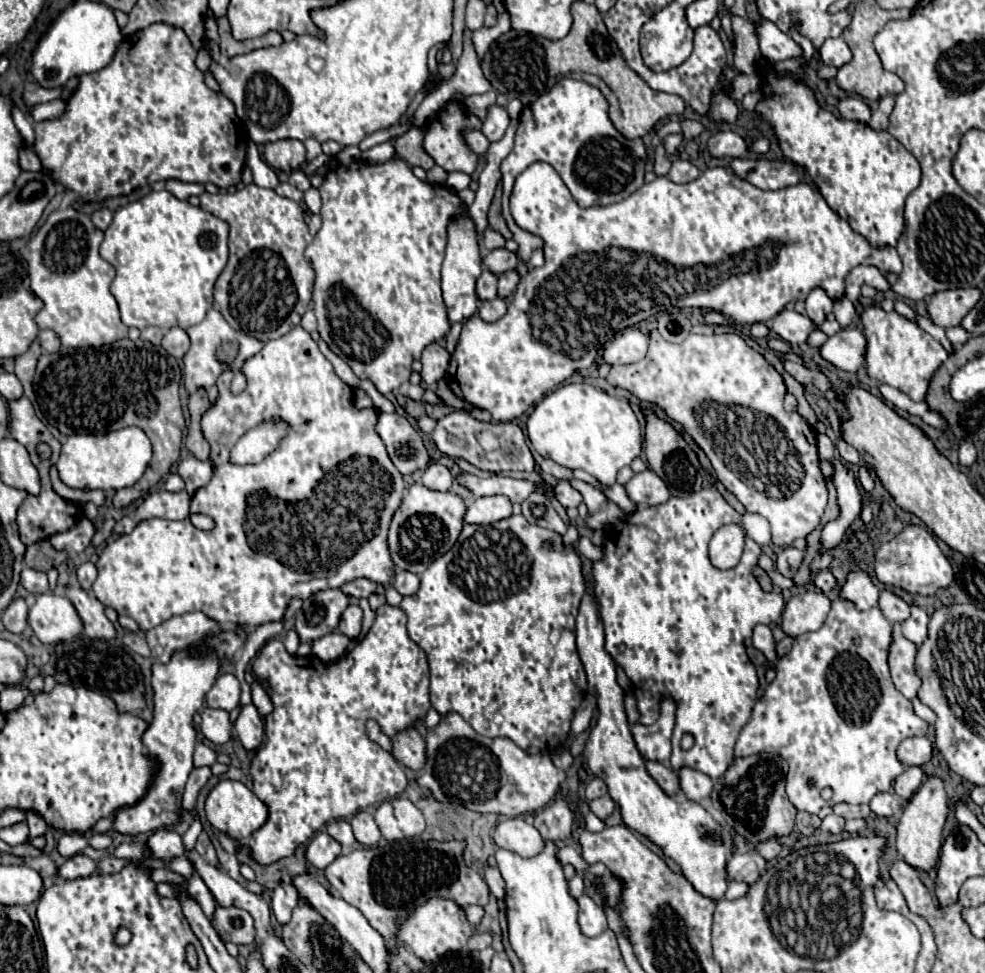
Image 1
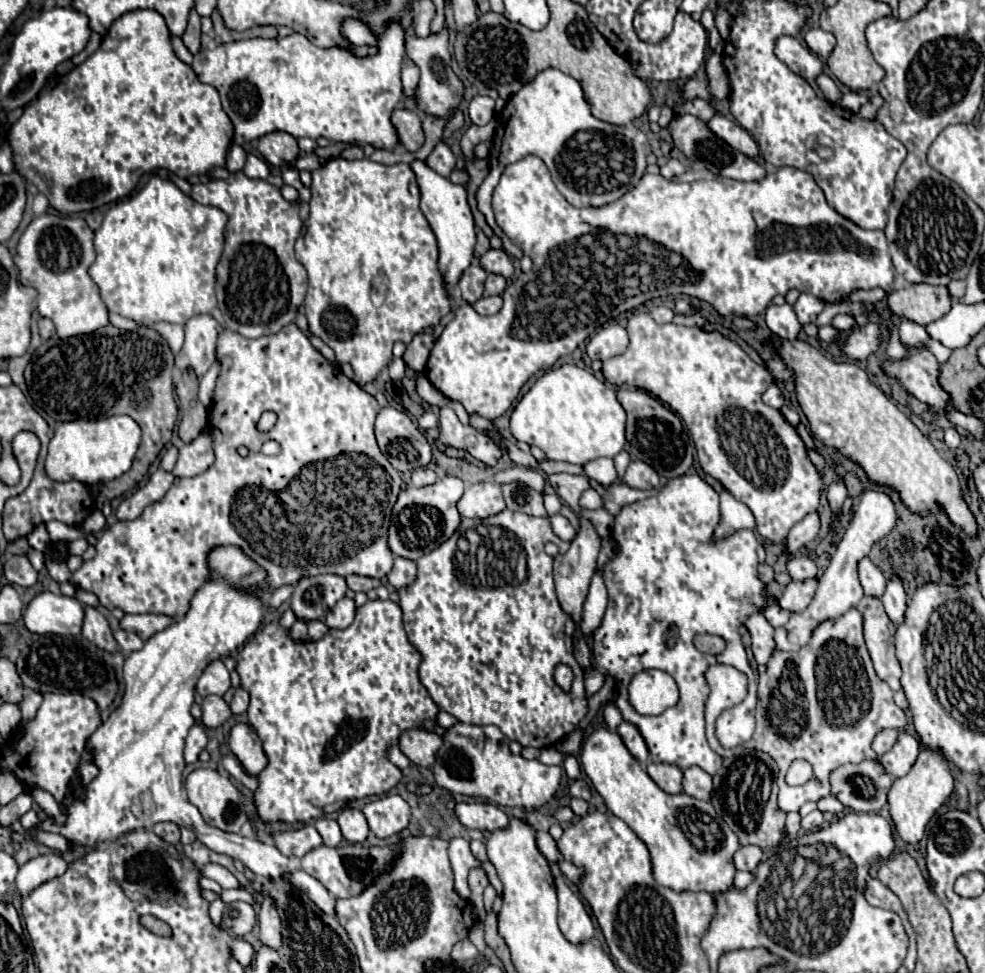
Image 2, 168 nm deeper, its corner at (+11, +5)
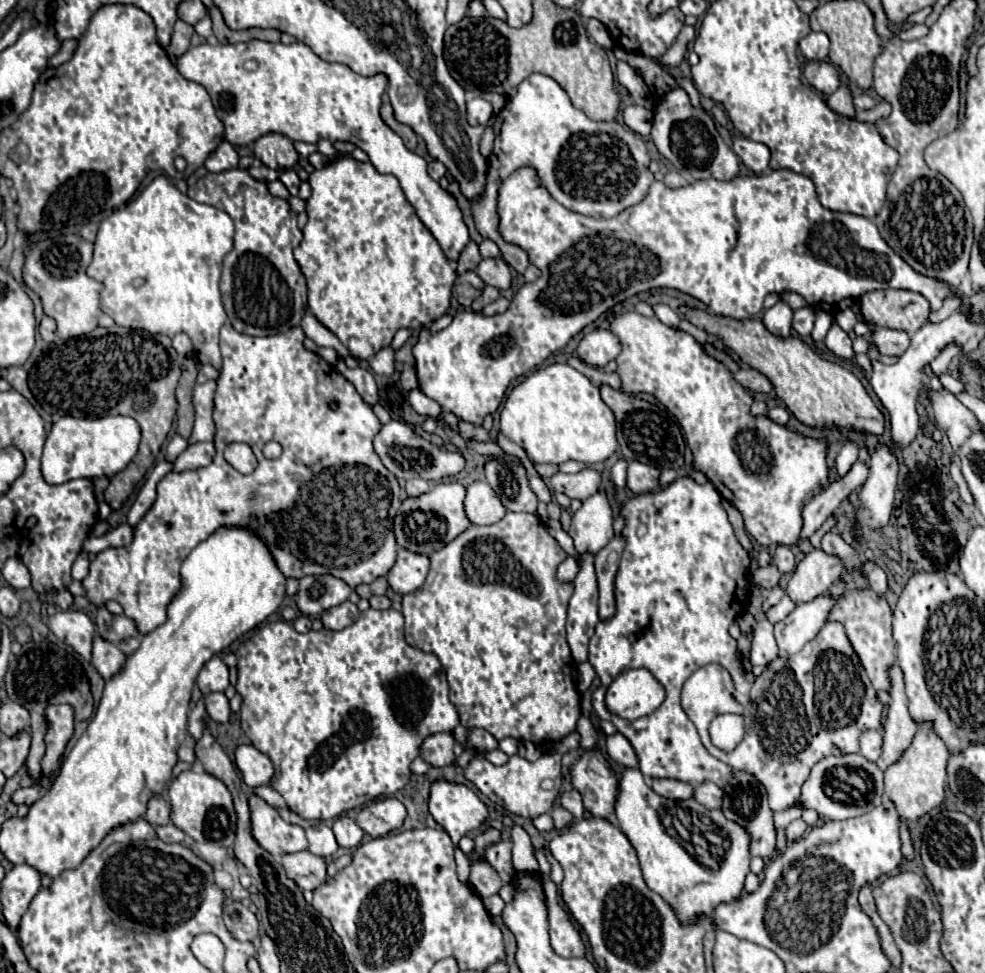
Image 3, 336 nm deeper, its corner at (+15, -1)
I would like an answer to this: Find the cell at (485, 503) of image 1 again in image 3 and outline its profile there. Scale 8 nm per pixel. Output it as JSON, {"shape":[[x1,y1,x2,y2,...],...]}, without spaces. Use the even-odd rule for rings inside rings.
{"shape":[[474,482,468,486,464,508,472,524,486,526,498,522,506,514,506,508,502,506,500,498,496,496,496,492,492,492,492,488,486,482]]}

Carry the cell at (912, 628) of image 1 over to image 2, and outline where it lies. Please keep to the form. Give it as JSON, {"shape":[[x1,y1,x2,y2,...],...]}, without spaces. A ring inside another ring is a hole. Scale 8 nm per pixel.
{"shape":[[890,580,888,582,886,592,882,596,882,604,886,608,888,618,892,618,894,626,904,624,904,612,908,608,908,604,906,604,906,592,904,592,900,580]]}

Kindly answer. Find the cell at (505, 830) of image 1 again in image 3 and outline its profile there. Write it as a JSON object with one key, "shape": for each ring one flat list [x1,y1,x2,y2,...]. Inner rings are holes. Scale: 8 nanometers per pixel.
{"shape":[[444,778,432,784,428,810,432,818,446,832,450,832,454,844,458,844,458,840,464,834,476,830,488,818,488,810,484,802,476,796,472,788,464,784,448,782]]}

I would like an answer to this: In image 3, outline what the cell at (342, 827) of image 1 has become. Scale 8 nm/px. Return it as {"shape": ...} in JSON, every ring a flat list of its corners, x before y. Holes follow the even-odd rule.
{"shape":[[314,824,306,830,308,850,320,858,332,858,338,850,338,842,334,838,334,832,326,824]]}

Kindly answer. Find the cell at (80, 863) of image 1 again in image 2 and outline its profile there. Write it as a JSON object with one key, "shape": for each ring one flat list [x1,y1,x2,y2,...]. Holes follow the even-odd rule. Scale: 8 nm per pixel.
{"shape":[[42,854,42,856,26,862,24,866,20,866,14,888,24,898,36,886,64,874,66,868,68,868,68,862,60,854]]}

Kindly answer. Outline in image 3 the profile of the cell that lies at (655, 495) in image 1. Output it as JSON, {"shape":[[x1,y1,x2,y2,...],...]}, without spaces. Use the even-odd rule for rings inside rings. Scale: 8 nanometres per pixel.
{"shape":[[640,462,628,464,628,488,634,494,646,494,656,490,658,476,660,476,660,470,652,468,650,464,640,464]]}

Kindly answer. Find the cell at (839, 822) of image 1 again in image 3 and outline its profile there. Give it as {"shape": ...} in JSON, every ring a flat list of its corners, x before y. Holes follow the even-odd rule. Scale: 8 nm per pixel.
{"shape":[[798,818,798,820,794,820,794,822,790,822,790,824,788,824,788,828,786,828,786,840,788,840,788,842,798,840,798,838,806,832,806,828,808,828,808,826,806,826,806,822,804,822,804,820,800,820,800,818]]}

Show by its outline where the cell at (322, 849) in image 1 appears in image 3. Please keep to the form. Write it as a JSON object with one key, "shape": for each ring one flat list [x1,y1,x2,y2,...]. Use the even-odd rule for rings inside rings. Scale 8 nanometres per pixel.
{"shape":[[252,794,248,802,250,802,252,836,264,850,276,856,276,854,300,852,308,848,308,840,300,826,284,822,276,812,276,808,268,806,256,794]]}

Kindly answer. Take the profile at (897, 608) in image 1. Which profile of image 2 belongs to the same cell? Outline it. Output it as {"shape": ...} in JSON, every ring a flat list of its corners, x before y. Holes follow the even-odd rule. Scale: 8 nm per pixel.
{"shape":[[864,558,858,564,858,574,860,574,864,594,872,596,872,598,882,598,882,594,886,590,886,578,882,576,882,572,868,558]]}

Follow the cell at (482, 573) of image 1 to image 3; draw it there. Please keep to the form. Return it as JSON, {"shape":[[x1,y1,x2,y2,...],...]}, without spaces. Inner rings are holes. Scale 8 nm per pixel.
{"shape":[[506,512,506,516,502,520,498,520,496,524,470,526,460,536,456,536,450,544,446,544,442,550,434,552,430,556,430,572,428,572,424,584,416,592,404,594,402,614,406,618,406,642,424,652,432,652,440,658,440,662,446,668,446,676,448,676,448,684,450,684,450,700,458,708,460,722,464,728,484,728,496,740,512,736,516,740,522,740,522,738,532,740,534,744,554,742,554,740,560,740,562,736,570,734,572,730,576,730,576,722,580,718,580,694,574,684,574,660,572,660,570,648,564,640,566,610,568,610,568,600,572,596,574,584,560,582,556,576,556,568,564,558,566,558,566,552,548,534,546,526,540,522,540,518,536,514]]}

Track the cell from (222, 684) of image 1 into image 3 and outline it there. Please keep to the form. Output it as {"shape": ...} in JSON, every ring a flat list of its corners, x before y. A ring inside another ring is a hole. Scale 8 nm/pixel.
{"shape":[[212,656,212,660,208,660,198,674,198,688,202,690,202,694,224,692,228,684,228,666,220,656]]}

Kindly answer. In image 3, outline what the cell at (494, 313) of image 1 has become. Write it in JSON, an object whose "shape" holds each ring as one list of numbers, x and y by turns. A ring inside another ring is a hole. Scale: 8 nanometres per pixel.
{"shape":[[500,296,500,298,498,298,498,300,494,300,492,304,488,304,488,306,486,306,486,308,482,310,482,312,484,312,486,316,494,316,494,314,502,314,502,312,504,312,504,310,508,308,508,304,510,304,510,302,508,302,508,300,504,298,504,296]]}

